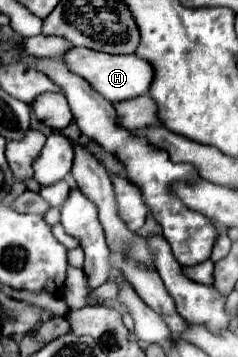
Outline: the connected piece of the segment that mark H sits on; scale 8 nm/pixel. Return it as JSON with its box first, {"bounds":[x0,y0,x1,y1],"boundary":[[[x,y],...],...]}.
{"bounds":[64,46,152,102],"boundary":[[[72,46],[64,54],[64,60],[72,68],[72,72],[86,78],[90,86],[94,86],[94,90],[98,90],[110,102],[124,102],[124,100],[148,94],[148,86],[152,84],[152,66],[148,66],[148,62],[144,62],[144,58],[138,58],[136,54],[114,56],[114,54],[96,52],[90,48]]]}

